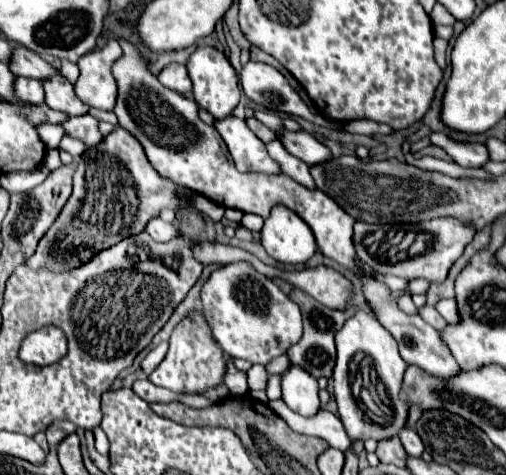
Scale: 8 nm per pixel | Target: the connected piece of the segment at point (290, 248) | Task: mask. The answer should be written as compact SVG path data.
M277 206L265 220L261 244L281 264L305 264L317 250L311 228L289 208Z

